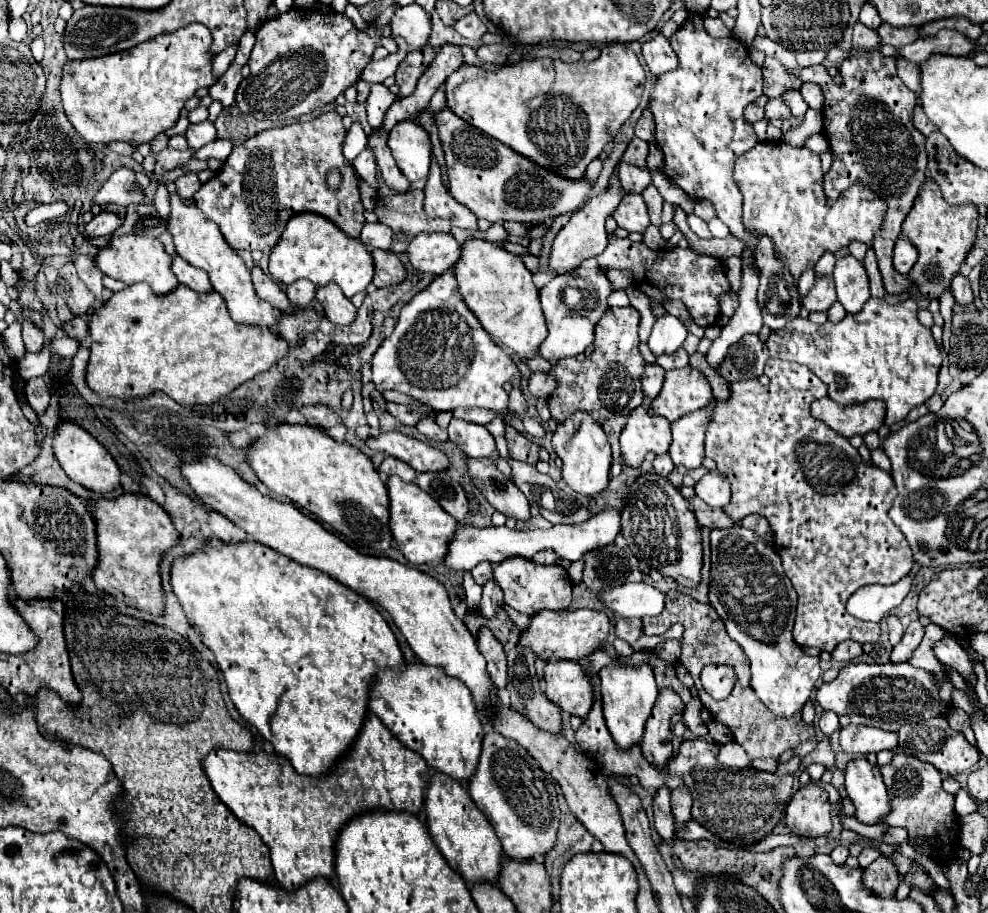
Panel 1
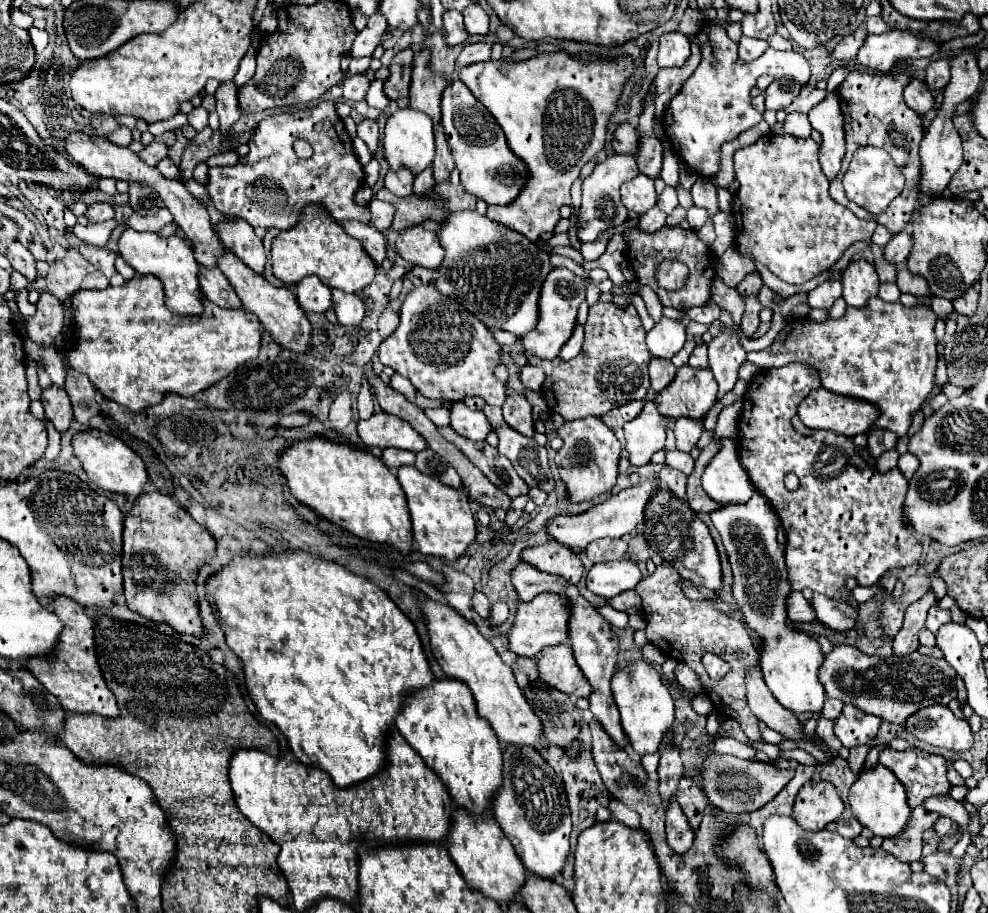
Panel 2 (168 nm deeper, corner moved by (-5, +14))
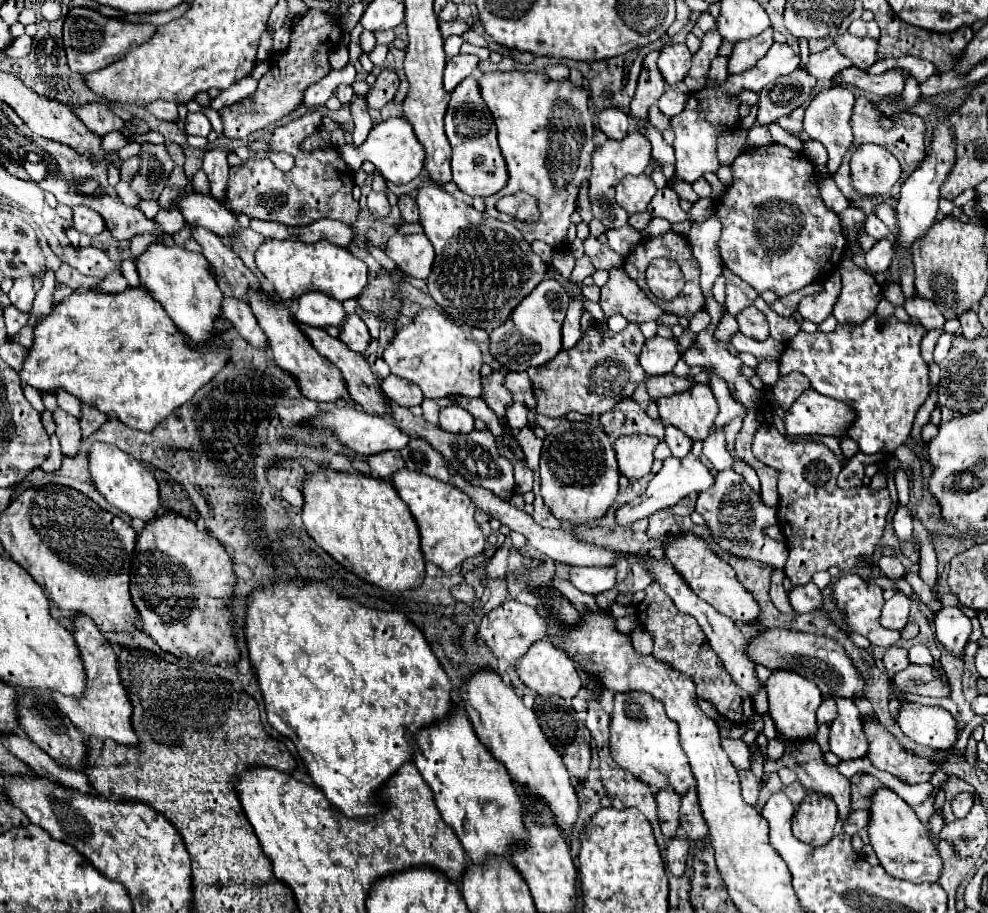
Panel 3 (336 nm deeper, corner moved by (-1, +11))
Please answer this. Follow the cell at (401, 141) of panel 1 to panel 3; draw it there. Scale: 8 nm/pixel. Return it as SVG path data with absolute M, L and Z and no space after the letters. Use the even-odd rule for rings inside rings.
M398 117L386 119L380 125L374 125L364 145L360 147L342 145L340 157L344 157L344 163L348 163L352 171L358 171L364 161L372 161L374 167L384 175L384 179L388 179L394 185L410 183L424 169L424 149L420 147L420 141L416 139L412 125L406 119L398 119Z

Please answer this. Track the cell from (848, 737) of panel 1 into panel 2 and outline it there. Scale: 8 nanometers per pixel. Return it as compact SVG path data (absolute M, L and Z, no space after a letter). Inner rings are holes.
M846 704L840 718L836 720L834 732L838 740L842 742L842 746L854 748L854 746L862 746L874 740L880 730L880 724L882 724L880 718L864 714L862 710Z

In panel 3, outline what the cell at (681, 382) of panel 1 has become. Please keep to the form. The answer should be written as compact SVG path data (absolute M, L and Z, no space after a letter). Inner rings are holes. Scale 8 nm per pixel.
M702 383L680 395L662 397L656 403L660 409L660 419L686 433L692 441L704 441L710 435L718 415L714 393L708 385Z

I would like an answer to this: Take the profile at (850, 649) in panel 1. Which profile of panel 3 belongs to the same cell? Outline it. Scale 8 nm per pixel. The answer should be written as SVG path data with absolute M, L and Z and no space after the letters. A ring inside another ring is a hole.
M814 583L792 587L788 591L788 599L790 599L792 609L798 613L810 613L814 609L820 609L820 605L822 605L820 589Z

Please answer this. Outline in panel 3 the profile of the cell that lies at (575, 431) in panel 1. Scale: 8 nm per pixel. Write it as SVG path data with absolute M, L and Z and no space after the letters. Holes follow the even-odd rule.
M562 421L544 437L540 457L540 493L556 519L590 523L602 519L618 495L618 463L608 435L592 423Z

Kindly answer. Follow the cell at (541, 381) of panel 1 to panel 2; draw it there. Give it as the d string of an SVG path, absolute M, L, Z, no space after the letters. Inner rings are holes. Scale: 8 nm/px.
M526 364L520 372L520 378L524 382L526 388L530 390L540 390L542 382L544 382L544 370L540 370L540 366L532 366L532 364Z

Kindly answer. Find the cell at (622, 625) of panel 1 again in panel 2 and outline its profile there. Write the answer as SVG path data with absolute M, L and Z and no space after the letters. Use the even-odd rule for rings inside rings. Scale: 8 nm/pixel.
M628 590L628 592L622 592L614 598L610 598L610 606L614 610L620 610L620 612L626 612L628 616L632 616L632 614L640 612L640 596L634 590Z

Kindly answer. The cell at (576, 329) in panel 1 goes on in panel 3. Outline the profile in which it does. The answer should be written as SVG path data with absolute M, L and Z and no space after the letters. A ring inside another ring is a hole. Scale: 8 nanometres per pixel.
M544 279L528 297L524 297L524 301L520 301L520 305L512 311L512 317L508 317L504 325L496 327L490 333L490 355L500 363L500 367L508 371L526 371L528 367L538 367L548 363L562 349L562 321L566 317L568 303L570 297L564 291L564 287L554 279Z

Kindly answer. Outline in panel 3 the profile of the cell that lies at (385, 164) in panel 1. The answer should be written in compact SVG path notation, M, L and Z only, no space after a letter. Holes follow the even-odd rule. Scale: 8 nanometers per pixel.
M400 195L400 211L404 223L418 223L418 207L410 195Z

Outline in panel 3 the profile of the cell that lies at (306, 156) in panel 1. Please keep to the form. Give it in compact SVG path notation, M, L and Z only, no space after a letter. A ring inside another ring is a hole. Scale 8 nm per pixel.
M308 111L304 117L290 121L288 125L280 125L274 129L270 139L272 151L286 151L296 159L296 167L288 173L276 169L270 159L250 159L244 161L240 167L234 167L228 181L226 193L226 207L234 213L246 213L248 217L264 219L264 221L278 221L284 225L310 225L322 217L342 221L344 225L352 225L358 217L358 201L352 197L354 189L354 173L352 169L340 159L336 149L312 151L306 153L300 149L304 137L312 135L320 127L322 115Z

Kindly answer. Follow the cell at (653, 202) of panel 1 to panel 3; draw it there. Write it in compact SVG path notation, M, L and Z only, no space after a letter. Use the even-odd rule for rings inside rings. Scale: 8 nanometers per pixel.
M652 51L644 57L644 63L642 63L642 73L640 73L640 79L638 79L638 89L636 89L636 95L630 103L630 111L634 117L648 117L648 107L652 103L658 103L660 95L664 93L664 77L660 77L660 69L656 65L658 61L658 51Z

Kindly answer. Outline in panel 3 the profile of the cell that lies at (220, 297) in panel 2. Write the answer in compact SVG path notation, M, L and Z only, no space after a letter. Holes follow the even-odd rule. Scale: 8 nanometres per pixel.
M224 297L222 301L222 315L226 321L232 323L232 327L240 333L242 339L246 339L248 343L256 345L258 349L268 349L268 341L264 331L260 329L252 309L248 303L244 301L236 301L234 297Z

